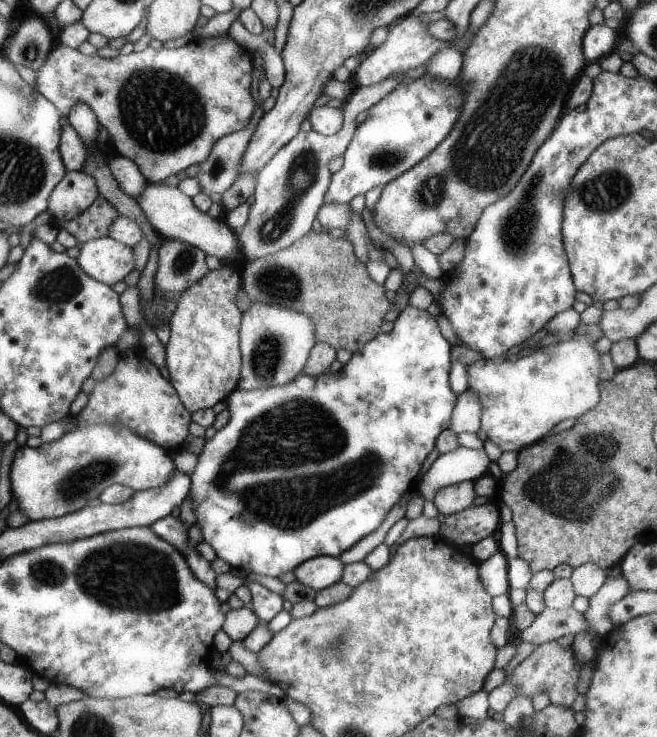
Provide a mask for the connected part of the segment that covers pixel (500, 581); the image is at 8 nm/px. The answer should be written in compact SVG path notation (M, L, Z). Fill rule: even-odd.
M499 551L479 564L481 582L490 596L496 597L510 592L507 560L507 557Z

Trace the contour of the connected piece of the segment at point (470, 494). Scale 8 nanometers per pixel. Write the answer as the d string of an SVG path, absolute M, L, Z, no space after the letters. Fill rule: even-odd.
M464 480L440 488L436 492L433 502L440 513L450 515L469 508L476 496L474 483L470 480Z

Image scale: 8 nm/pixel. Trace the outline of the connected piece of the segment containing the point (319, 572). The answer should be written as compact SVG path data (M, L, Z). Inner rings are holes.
M319 555L302 562L293 572L304 586L318 592L341 581L345 566L338 557Z

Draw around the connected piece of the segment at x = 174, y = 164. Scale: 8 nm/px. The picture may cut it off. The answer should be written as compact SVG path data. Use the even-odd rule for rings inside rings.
M228 33L218 38L194 38L180 48L150 45L142 52L120 54L112 59L88 57L56 43L36 75L34 88L64 116L82 102L88 104L99 124L108 131L111 151L130 158L148 182L154 183L163 182L173 174L183 175L192 165L202 165L220 138L246 128L256 108L252 96L252 52L244 50Z

